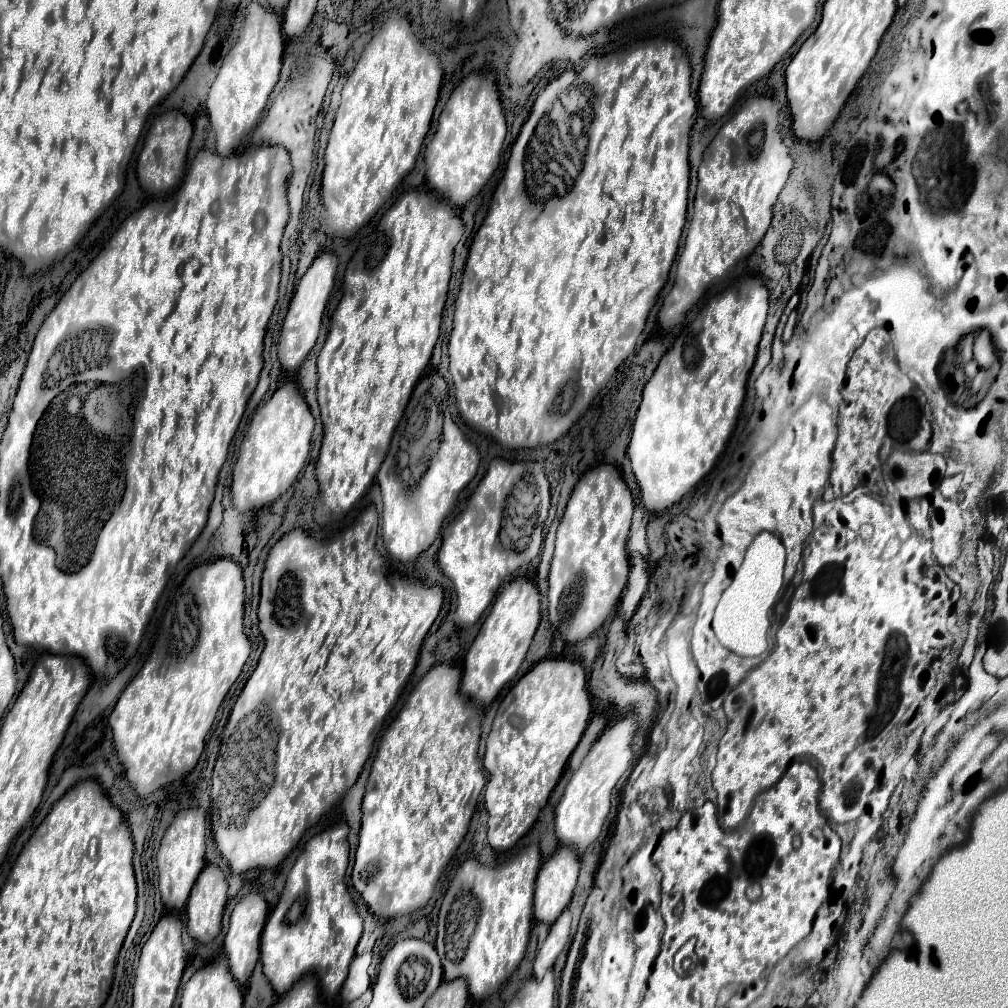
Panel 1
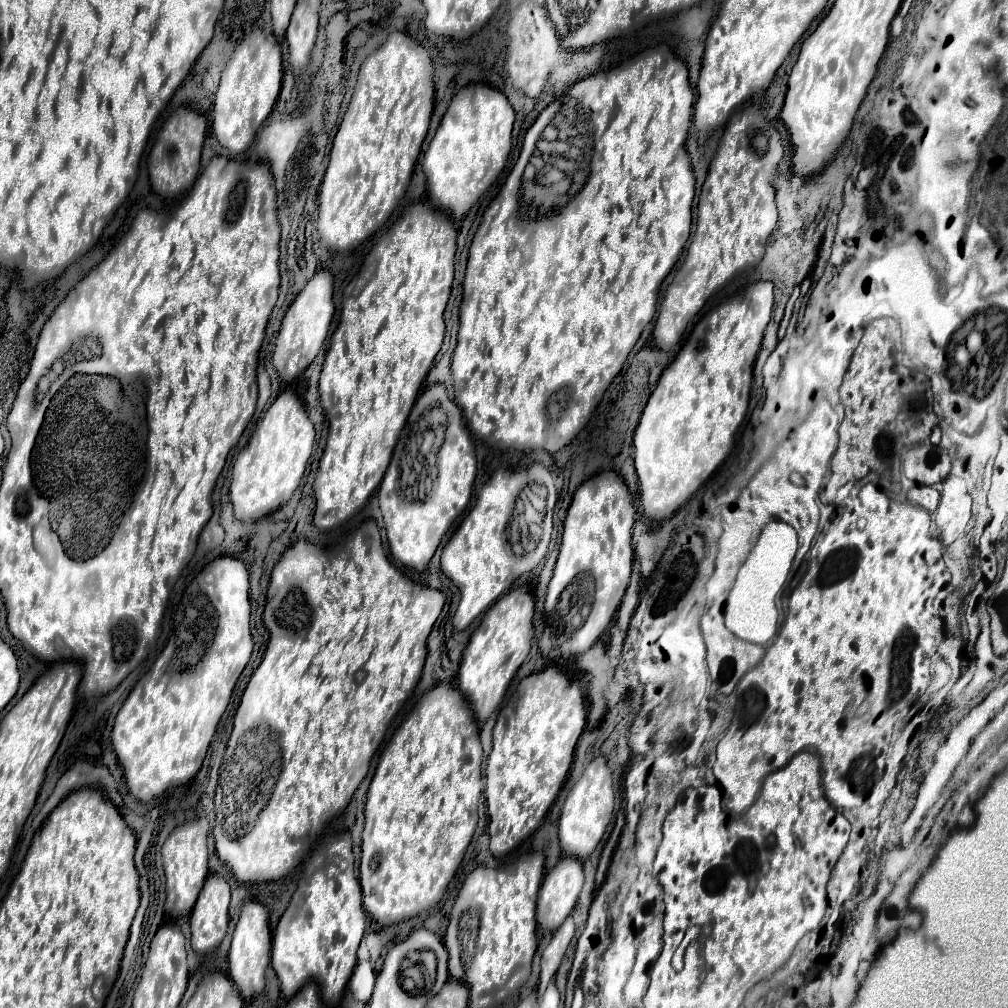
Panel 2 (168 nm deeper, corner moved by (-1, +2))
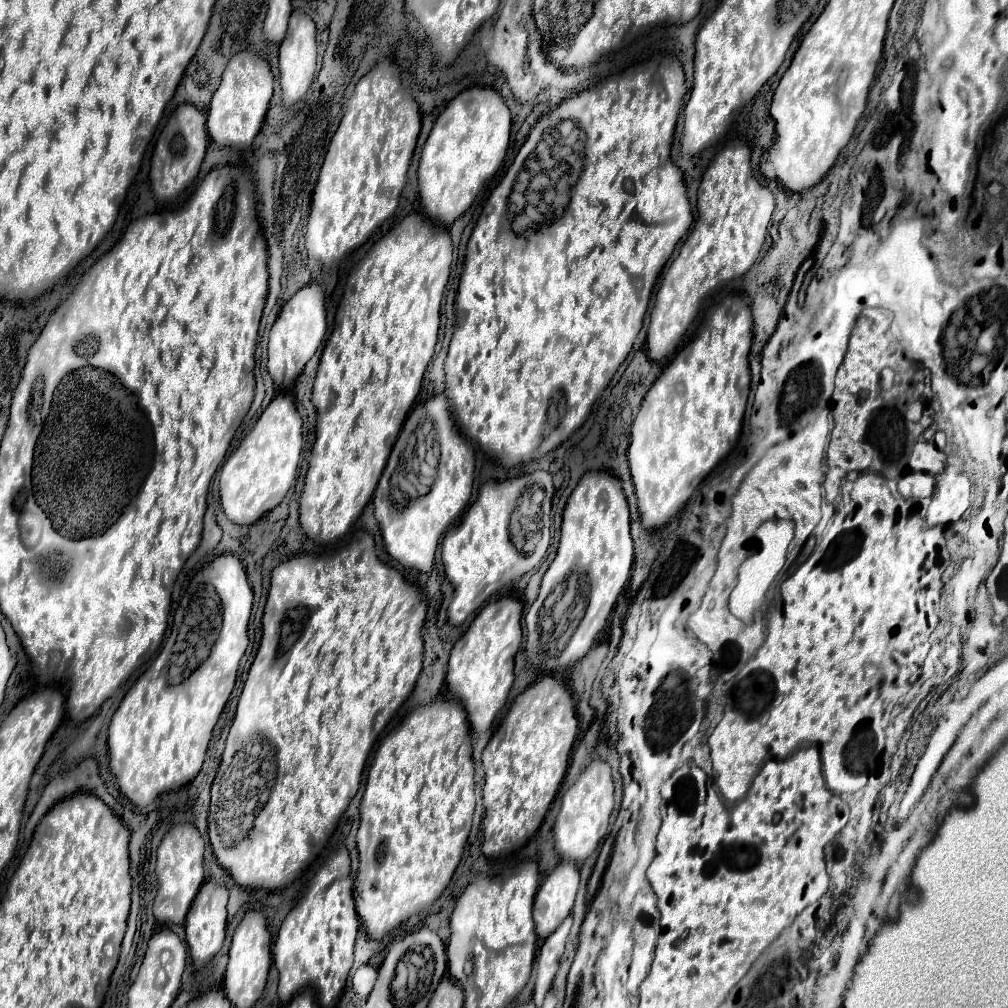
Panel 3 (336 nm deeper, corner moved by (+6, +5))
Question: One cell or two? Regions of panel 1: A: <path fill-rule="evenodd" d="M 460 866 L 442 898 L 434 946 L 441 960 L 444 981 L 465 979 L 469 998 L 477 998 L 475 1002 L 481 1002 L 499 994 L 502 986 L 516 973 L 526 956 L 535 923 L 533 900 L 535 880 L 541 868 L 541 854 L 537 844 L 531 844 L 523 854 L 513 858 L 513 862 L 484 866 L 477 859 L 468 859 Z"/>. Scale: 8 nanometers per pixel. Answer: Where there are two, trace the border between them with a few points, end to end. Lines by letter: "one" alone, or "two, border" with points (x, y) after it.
A: one

